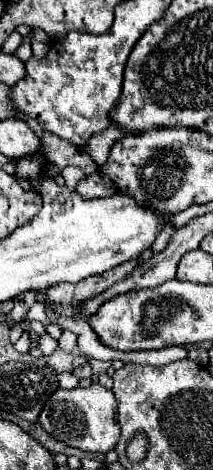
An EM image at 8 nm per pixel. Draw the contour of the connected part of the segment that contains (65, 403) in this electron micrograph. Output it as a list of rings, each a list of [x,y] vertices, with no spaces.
[[[91,383],[87,389],[57,389],[49,403],[45,403],[39,415],[41,427],[53,435],[57,441],[89,451],[89,453],[107,453],[115,449],[119,441],[119,423],[117,423],[117,401],[111,389],[105,389],[101,383]]]

